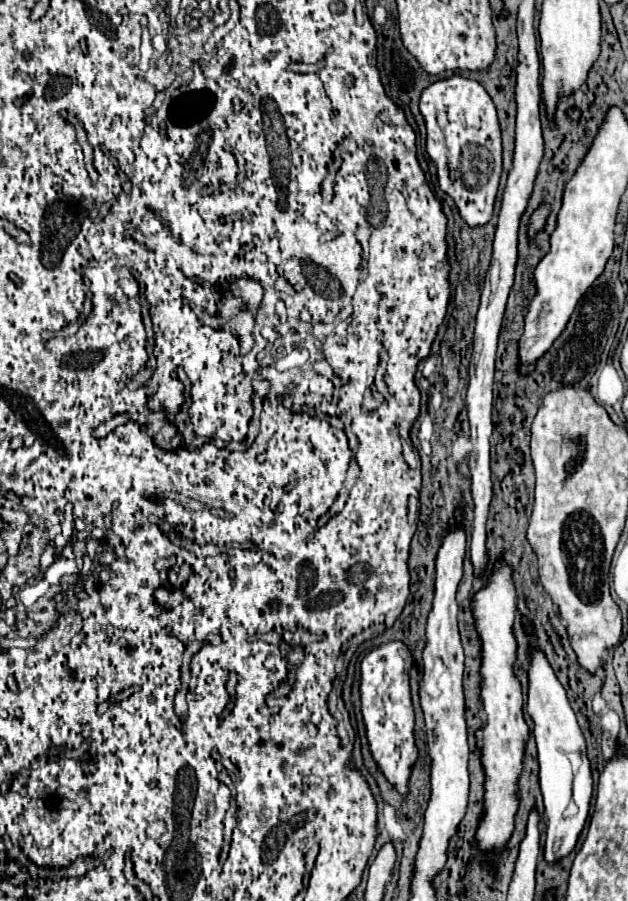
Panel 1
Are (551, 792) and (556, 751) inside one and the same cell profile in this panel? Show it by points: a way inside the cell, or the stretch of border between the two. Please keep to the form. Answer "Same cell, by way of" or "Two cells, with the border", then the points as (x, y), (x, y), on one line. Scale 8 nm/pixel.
Same cell, by way of (552, 772)

